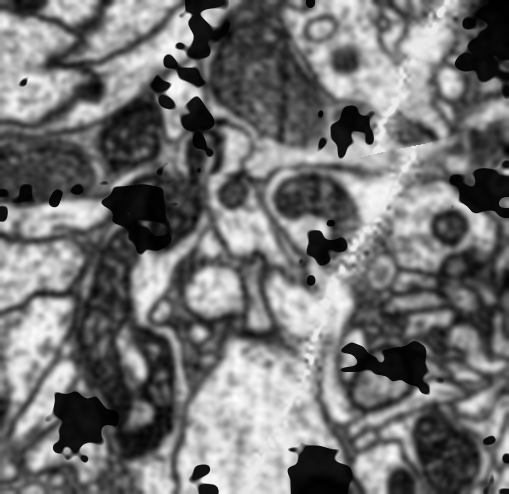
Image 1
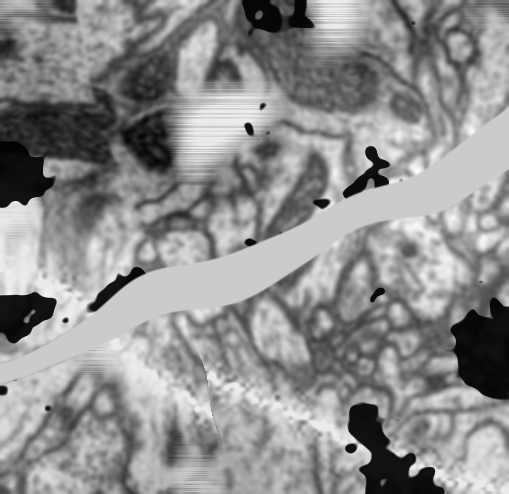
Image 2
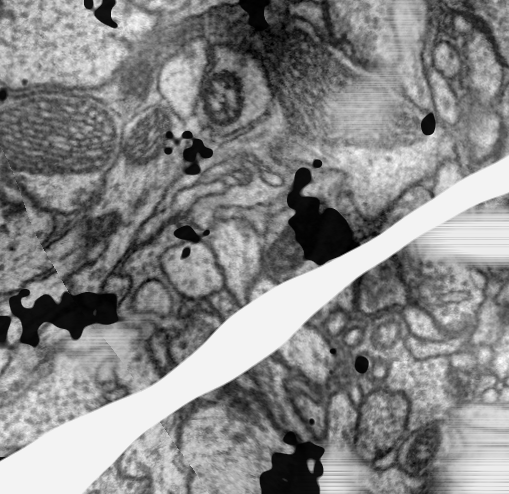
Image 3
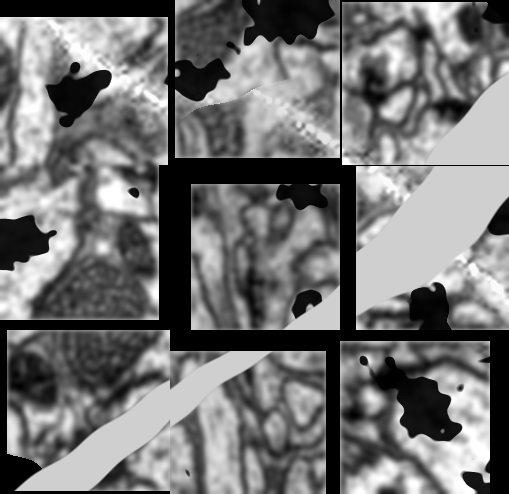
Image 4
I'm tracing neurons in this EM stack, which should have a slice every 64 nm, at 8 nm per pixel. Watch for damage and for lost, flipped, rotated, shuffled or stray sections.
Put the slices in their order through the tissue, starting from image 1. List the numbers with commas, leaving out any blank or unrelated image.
1, 2, 3, 4

